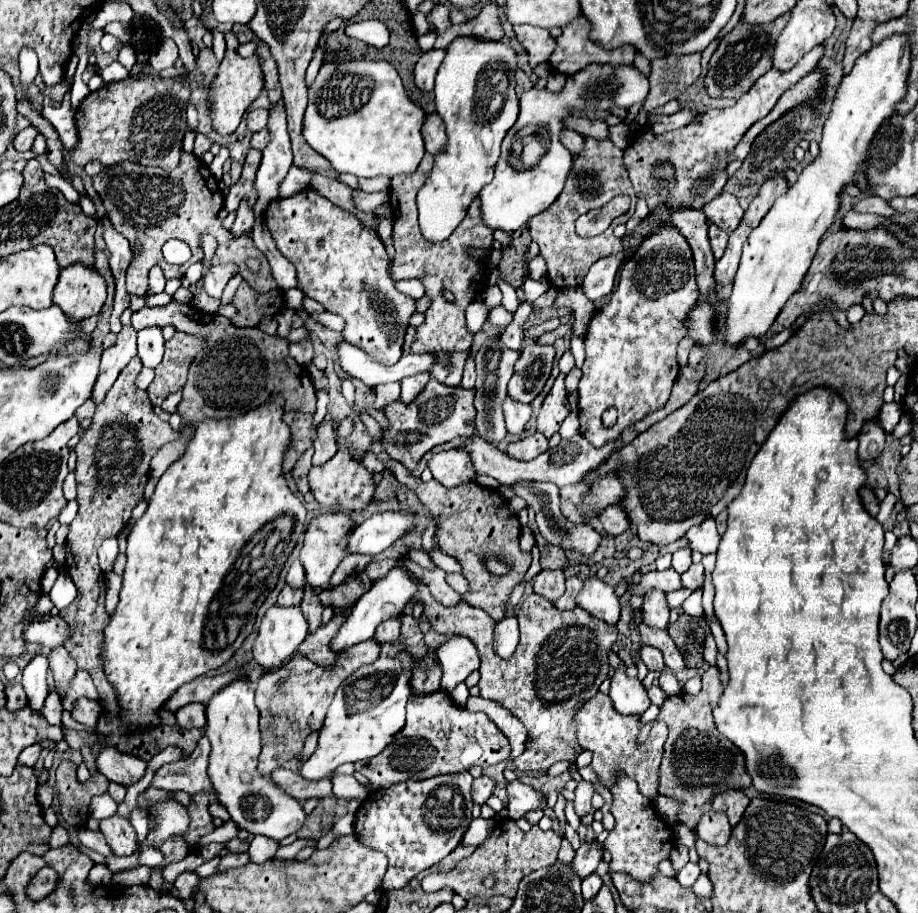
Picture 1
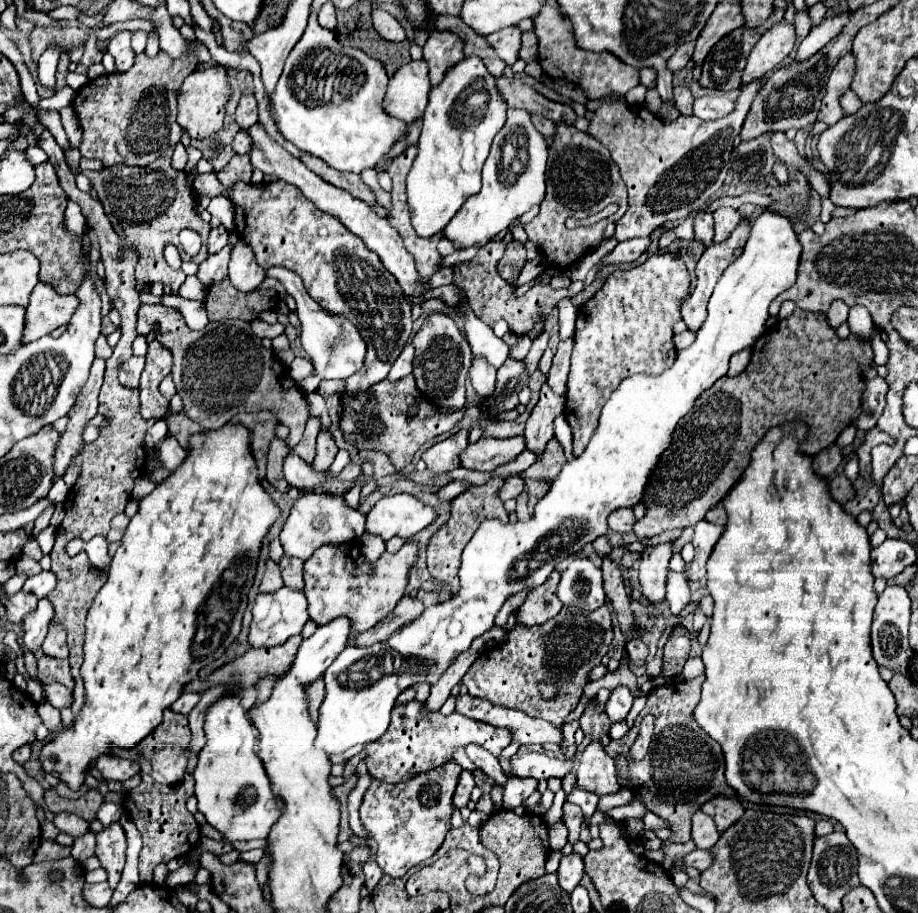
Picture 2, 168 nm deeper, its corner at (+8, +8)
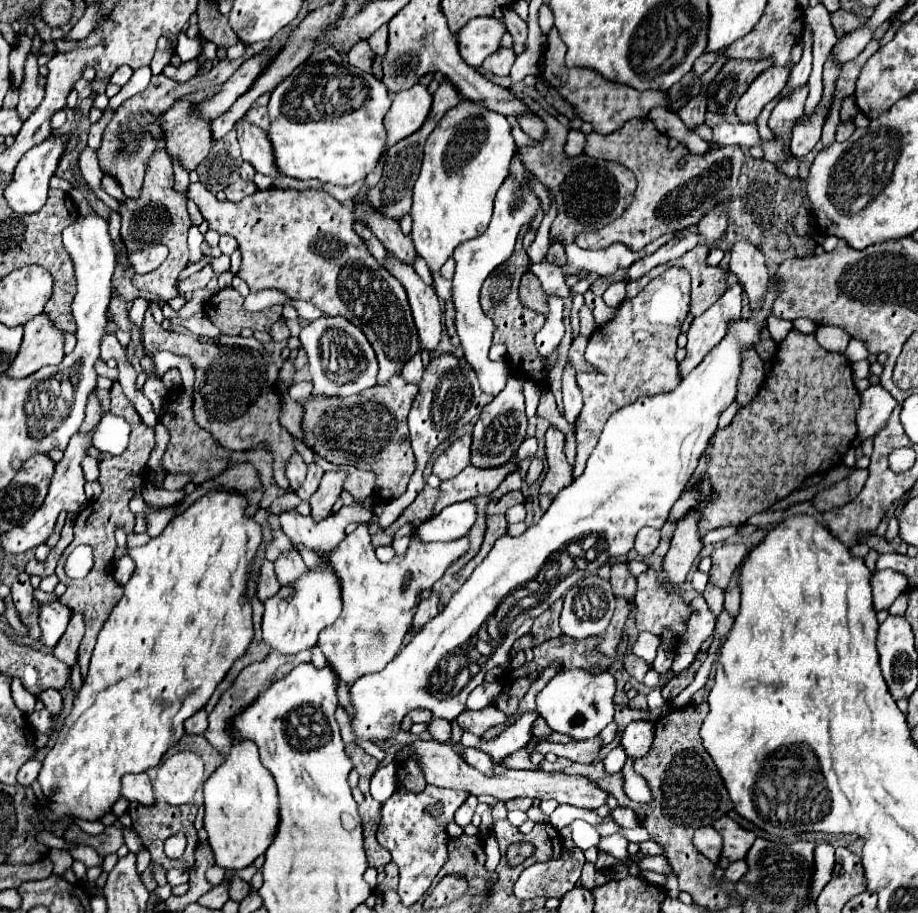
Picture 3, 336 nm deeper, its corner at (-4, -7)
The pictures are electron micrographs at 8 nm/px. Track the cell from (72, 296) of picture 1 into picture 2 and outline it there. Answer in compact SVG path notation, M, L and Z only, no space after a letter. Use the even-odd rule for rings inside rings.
M39 282L27 306L27 328L23 332L23 342L27 344L39 340L55 328L67 324L77 308L77 294L59 294L51 284Z

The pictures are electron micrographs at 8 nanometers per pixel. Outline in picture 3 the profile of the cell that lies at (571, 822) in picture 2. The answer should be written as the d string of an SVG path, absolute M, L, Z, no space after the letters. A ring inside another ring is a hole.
M585 863L583 873L581 873L581 879L579 879L579 885L585 887L585 889L589 889L589 891L597 887L597 883L595 883L595 865Z

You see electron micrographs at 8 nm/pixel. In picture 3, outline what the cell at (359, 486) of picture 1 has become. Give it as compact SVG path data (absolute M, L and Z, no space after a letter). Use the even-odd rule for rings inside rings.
M293 453L285 467L285 477L289 479L293 491L295 491L295 487L299 487L299 483L303 483L305 473L307 473L307 463L303 461L303 457L299 453Z

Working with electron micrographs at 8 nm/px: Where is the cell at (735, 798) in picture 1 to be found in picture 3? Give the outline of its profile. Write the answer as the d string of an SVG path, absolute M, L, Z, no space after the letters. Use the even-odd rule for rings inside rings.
M723 817L717 819L717 823L713 825L721 837L723 837L723 849L721 849L721 857L719 857L719 865L727 867L729 863L737 861L737 859L745 859L747 851L751 849L753 841L755 841L755 833L745 831L743 827L739 827L733 819Z

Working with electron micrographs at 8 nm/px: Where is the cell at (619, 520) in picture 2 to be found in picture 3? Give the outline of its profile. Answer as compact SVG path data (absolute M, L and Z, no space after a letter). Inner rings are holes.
M645 527L643 531L639 531L637 539L635 539L635 551L639 555L651 555L657 545L659 545L659 539L661 539L661 533L657 529L651 529L651 527Z

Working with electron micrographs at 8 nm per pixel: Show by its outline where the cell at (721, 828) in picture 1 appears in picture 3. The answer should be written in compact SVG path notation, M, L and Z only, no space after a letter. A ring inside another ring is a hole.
M699 827L693 835L693 845L695 849L705 855L707 859L711 859L713 863L719 861L719 855L721 855L721 835L713 829L713 827Z

